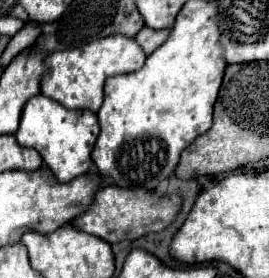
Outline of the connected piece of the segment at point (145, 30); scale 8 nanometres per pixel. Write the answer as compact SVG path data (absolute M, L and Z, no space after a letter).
M142 27L142 31L136 35L138 45L144 49L146 55L150 55L154 49L158 49L170 35L170 29L150 29L150 27Z

